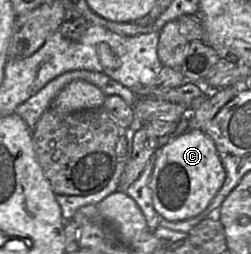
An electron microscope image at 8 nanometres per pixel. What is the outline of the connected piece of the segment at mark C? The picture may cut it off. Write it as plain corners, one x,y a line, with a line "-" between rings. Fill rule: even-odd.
191,128
156,152
149,180
153,206
167,221
182,221
202,213
222,187
226,172
215,142
203,128

